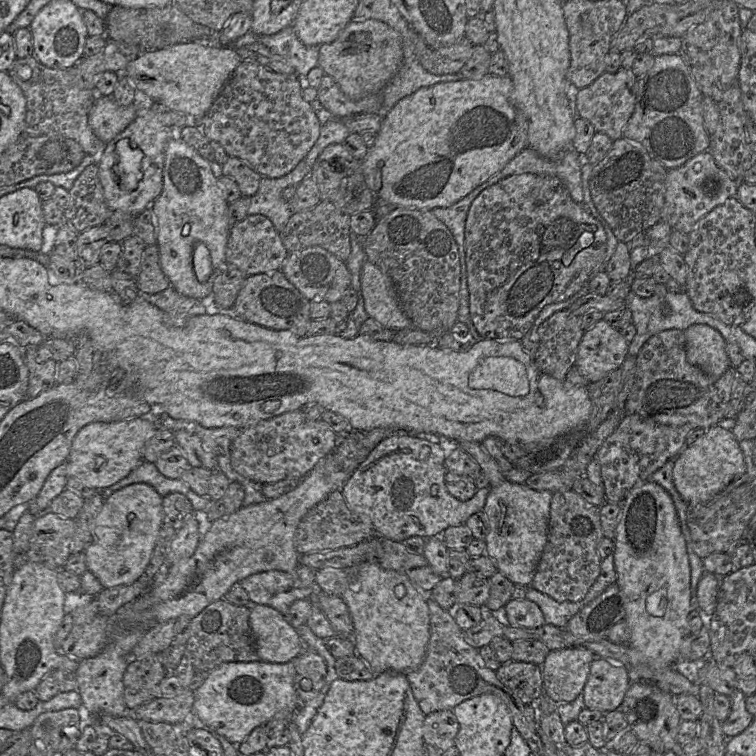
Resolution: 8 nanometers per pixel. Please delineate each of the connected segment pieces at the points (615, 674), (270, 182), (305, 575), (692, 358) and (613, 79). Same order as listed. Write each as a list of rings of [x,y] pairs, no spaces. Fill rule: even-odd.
[[[595,657],[583,688],[586,708],[603,713],[619,709],[630,684],[630,676],[622,663]]]
[[[304,159],[283,177],[262,177],[257,193],[250,197],[247,214],[260,214],[269,218],[280,233],[292,216],[288,202],[282,197],[282,192],[289,186],[297,186],[308,175],[310,171]]]
[[[299,564],[291,572],[272,570],[253,574],[242,580],[240,584],[248,593],[251,603],[270,606],[279,611],[287,619],[289,608],[294,601],[312,598],[314,591],[317,594],[321,591],[316,584],[316,571]]]
[[[693,324],[684,330],[687,360],[708,376],[718,378],[731,366],[726,340],[706,324]]]
[[[621,67],[615,73],[604,72],[589,86],[578,89],[575,110],[578,117],[588,120],[596,130],[617,140],[623,137],[623,129],[635,108],[635,83],[637,77],[631,68]]]

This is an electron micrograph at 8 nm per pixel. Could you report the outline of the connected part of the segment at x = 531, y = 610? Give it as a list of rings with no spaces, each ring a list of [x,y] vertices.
[[[511,599],[502,610],[507,625],[538,629],[545,624],[540,607],[528,599]]]

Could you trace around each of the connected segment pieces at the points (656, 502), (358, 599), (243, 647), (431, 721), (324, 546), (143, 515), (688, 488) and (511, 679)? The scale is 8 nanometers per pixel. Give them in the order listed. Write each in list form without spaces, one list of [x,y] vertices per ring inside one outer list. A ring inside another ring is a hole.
[[[652,480],[639,482],[627,494],[621,504],[621,516],[616,529],[614,538],[614,565],[617,574],[616,583],[618,584],[624,596],[625,621],[630,630],[629,645],[641,651],[647,658],[654,659],[657,664],[674,665],[678,661],[678,653],[684,637],[690,634],[688,631],[687,617],[691,611],[691,594],[690,594],[690,565],[686,542],[681,532],[681,526],[678,519],[677,511],[670,494],[659,484]]]
[[[376,561],[351,567],[356,567],[355,576],[341,598],[352,617],[356,654],[375,674],[417,670],[424,661],[430,638],[427,594],[416,589],[406,575],[384,569]]]
[[[220,599],[209,604],[192,618],[191,635],[185,645],[181,661],[174,672],[184,689],[195,692],[208,675],[222,663],[259,661],[249,617],[249,606],[236,606]]]
[[[439,710],[425,716],[423,724],[423,739],[444,754],[451,754],[454,750],[455,737],[459,730],[459,723],[453,710]]]
[[[334,490],[301,519],[294,534],[294,545],[296,551],[304,555],[352,547],[372,537],[375,537],[375,532],[371,522],[363,522],[349,509],[341,490]]]
[[[136,483],[126,486],[108,498],[94,521],[89,545],[84,550],[87,568],[100,581],[104,588],[126,586],[143,578],[154,551],[159,530],[163,525],[163,497],[150,485]]]
[[[725,420],[710,426],[701,438],[691,445],[686,445],[675,458],[673,483],[687,504],[711,500],[731,482],[746,473],[743,452]]]
[[[512,660],[501,664],[496,675],[523,704],[543,694],[541,666],[537,664]]]

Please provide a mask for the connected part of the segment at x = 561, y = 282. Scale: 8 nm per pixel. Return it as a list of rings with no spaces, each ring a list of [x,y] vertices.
[[[534,173],[511,175],[483,190],[470,205],[464,239],[470,317],[480,338],[494,340],[520,341],[533,328],[534,320],[546,305],[564,301],[587,286],[591,272],[603,260],[607,248],[603,226],[586,208],[573,201],[564,182],[556,176]]]

